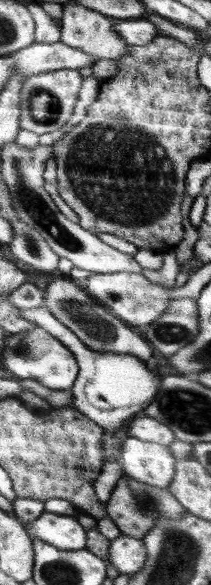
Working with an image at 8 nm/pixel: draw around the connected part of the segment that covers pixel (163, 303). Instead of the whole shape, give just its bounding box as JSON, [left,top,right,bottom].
[82,273,172,326]

